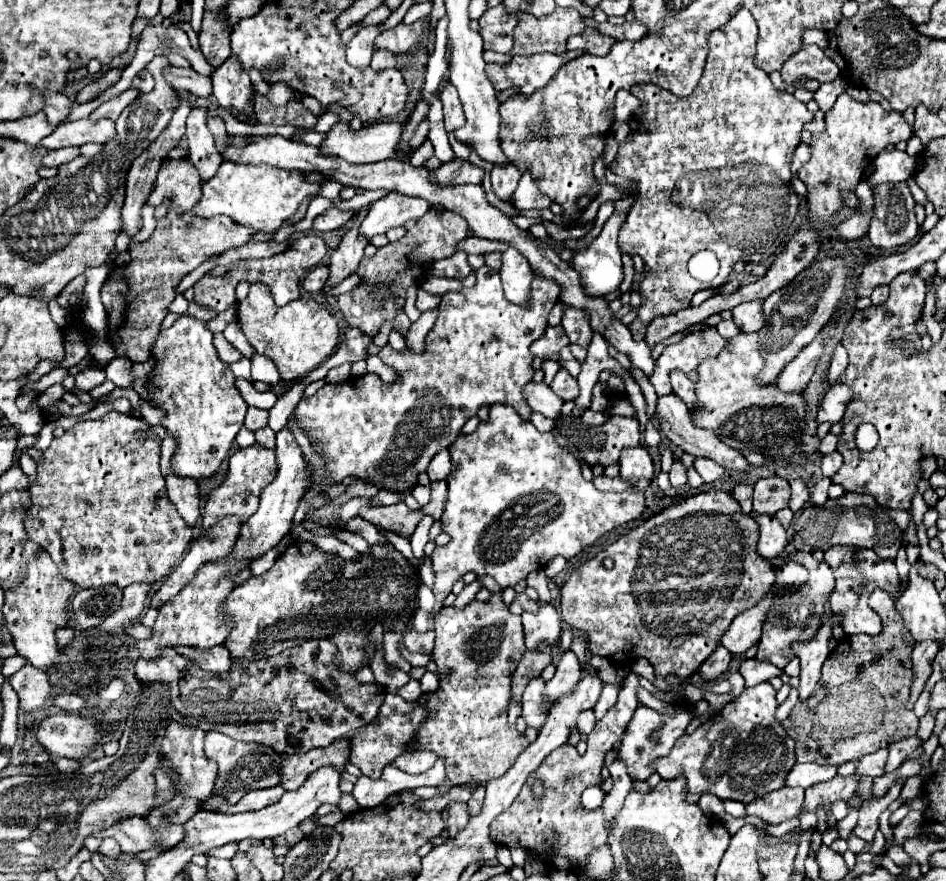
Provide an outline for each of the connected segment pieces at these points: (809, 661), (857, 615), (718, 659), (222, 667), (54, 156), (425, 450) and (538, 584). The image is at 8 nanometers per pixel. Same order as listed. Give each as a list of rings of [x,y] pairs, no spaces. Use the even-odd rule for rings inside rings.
[[[824,617],[822,629],[818,631],[818,635],[812,641],[794,645],[796,657],[800,659],[800,685],[798,685],[800,701],[808,699],[812,695],[816,683],[820,681],[820,667],[830,653],[830,649],[828,649],[830,637],[832,637],[832,629],[828,625],[828,619]]]
[[[838,545],[838,547],[832,547],[832,549],[828,549],[824,553],[824,559],[832,567],[835,577],[834,591],[830,595],[830,611],[832,613],[842,613],[840,617],[844,617],[844,621],[840,625],[842,625],[842,629],[844,629],[846,635],[858,635],[858,633],[880,635],[882,633],[880,617],[868,607],[868,595],[874,591],[874,587],[876,589],[882,587],[886,592],[898,591],[898,587],[900,587],[900,575],[896,571],[896,565],[894,565],[892,559],[880,559],[870,549],[860,549],[856,553],[858,553],[856,557],[866,557],[866,561],[864,559],[854,559],[854,547],[850,547],[850,545]],[[854,561],[860,563],[860,565],[856,565],[856,577],[852,573],[852,563]]]
[[[720,645],[700,667],[700,677],[702,681],[714,681],[718,679],[722,673],[726,673],[728,669],[728,663],[732,661],[730,653]]]
[[[176,647],[175,650],[182,657],[196,661],[196,665],[200,669],[212,671],[212,673],[224,673],[230,669],[230,653],[226,651],[226,647],[212,647],[204,653],[200,653],[198,649],[190,649],[190,647]]]
[[[64,147],[64,149],[54,149],[50,153],[44,155],[42,165],[44,167],[60,167],[62,163],[72,161],[74,157],[78,157],[78,149],[76,147]]]
[[[480,267],[476,271],[476,285],[470,289],[460,289],[446,293],[438,307],[438,319],[432,331],[426,335],[424,353],[412,353],[408,347],[404,351],[394,351],[384,345],[378,353],[386,365],[392,365],[400,373],[400,381],[384,383],[376,375],[354,377],[340,385],[324,385],[312,397],[302,397],[296,405],[296,419],[300,429],[308,437],[312,451],[318,453],[326,467],[326,477],[340,485],[346,477],[354,481],[362,479],[374,483],[378,489],[408,491],[418,483],[418,475],[426,471],[428,463],[442,449],[448,449],[460,435],[464,423],[476,415],[482,405],[510,405],[518,411],[522,419],[528,419],[530,407],[522,397],[522,387],[532,379],[534,369],[530,367],[532,353],[530,345],[544,335],[548,327],[548,315],[558,301],[558,285],[546,279],[534,277],[532,301],[528,307],[518,307],[504,299],[500,275],[490,267]]]
[[[540,569],[540,571],[532,571],[528,577],[526,577],[526,585],[528,587],[534,587],[538,591],[546,591],[548,589],[548,577],[546,573]]]

